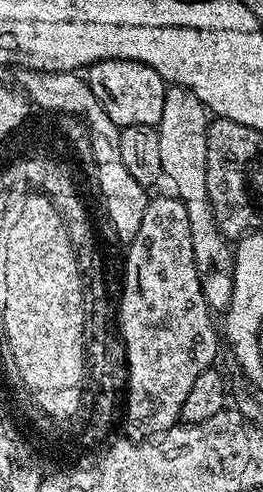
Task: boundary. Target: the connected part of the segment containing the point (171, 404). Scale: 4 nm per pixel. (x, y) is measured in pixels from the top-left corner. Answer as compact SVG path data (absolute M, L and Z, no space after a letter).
M150 197L143 212L143 224L139 224L139 232L135 232L135 240L127 244L126 250L129 251L125 254L125 287L119 305L119 335L125 345L128 366L127 389L123 394L123 434L132 442L144 442L178 425L183 400L187 400L195 380L218 361L219 330L213 327L215 318L204 299L200 271L192 251L187 208L180 198Z

